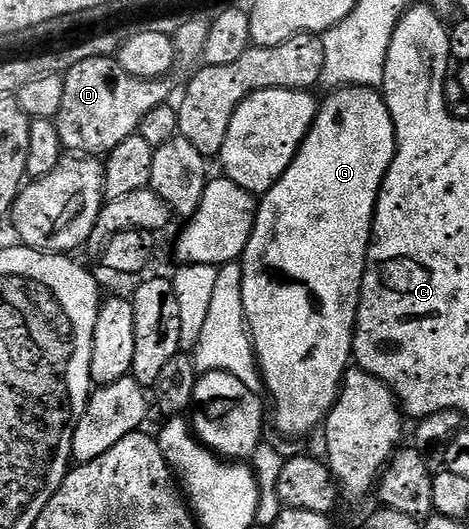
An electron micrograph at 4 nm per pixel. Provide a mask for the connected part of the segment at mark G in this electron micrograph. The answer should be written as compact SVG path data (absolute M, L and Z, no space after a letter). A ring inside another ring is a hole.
M347 85L344 89L335 89L328 94L326 101L320 102L317 117L305 136L305 142L295 155L295 159L287 167L285 174L277 180L260 198L257 207L257 218L251 231L251 239L247 239L245 253L239 259L243 271L243 311L245 324L249 330L249 338L253 341L253 352L257 354L257 367L261 371L264 392L269 392L273 400L271 405L271 421L277 424L281 433L289 437L301 437L313 428L320 426L337 402L341 387L341 379L345 370L350 368L353 356L353 330L357 324L357 304L361 298L361 280L365 270L365 256L373 236L373 212L377 209L377 196L381 190L383 179L393 162L397 150L397 136L389 108L385 106L385 98L377 89L368 89L358 85Z

